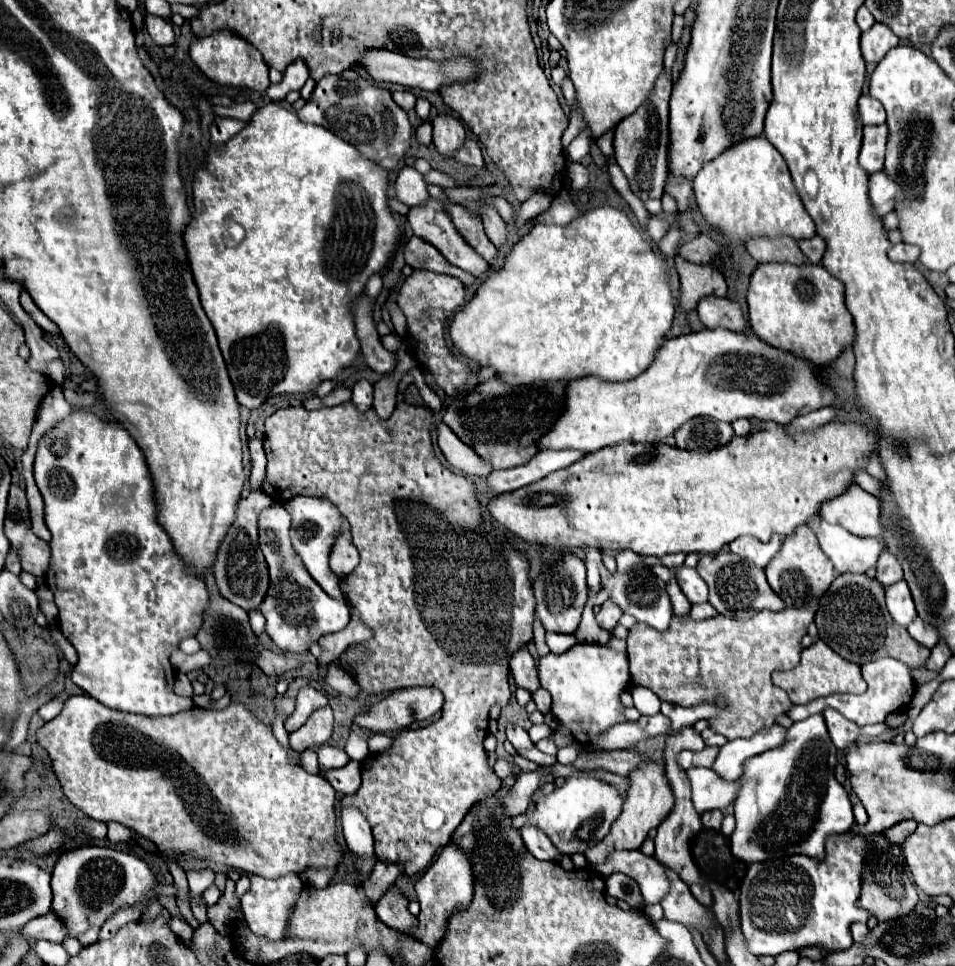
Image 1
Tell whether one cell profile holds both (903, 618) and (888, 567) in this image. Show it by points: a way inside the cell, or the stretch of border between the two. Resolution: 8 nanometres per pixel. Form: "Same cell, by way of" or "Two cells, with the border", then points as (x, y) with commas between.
Two cells, with the border (884, 588), (904, 580)

